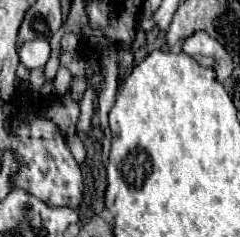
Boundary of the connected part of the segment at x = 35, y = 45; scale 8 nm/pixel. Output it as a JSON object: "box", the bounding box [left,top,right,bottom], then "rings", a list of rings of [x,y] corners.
{"box":[20,39,50,69],"rings":[[[38,39],[38,41],[26,41],[20,47],[20,61],[22,65],[26,65],[28,69],[34,67],[44,67],[48,57],[50,57],[50,43],[48,39]]]}

